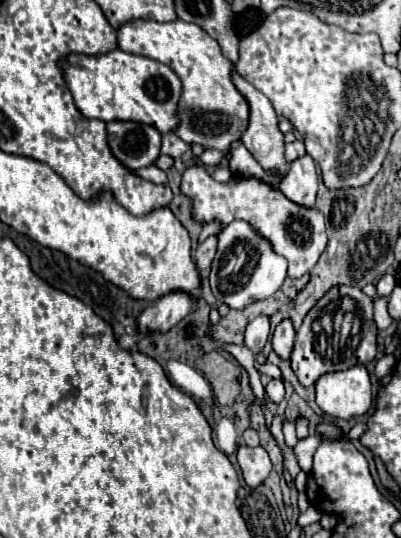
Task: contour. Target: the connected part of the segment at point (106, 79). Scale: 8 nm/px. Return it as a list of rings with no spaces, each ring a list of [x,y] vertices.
[[[118,47],[102,55],[70,53],[62,57],[58,65],[74,97],[74,103],[84,117],[100,119],[104,123],[116,119],[138,121],[138,123],[154,125],[160,133],[174,131],[174,125],[178,125],[178,117],[174,117],[174,109],[182,93],[182,83],[168,65],[158,63],[144,55],[126,53]]]

